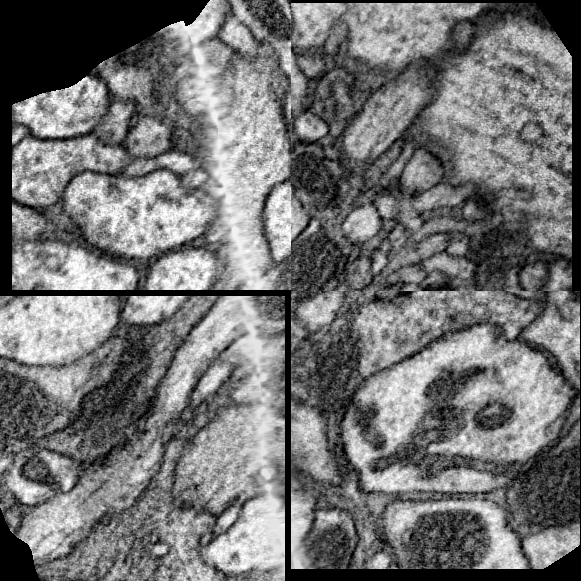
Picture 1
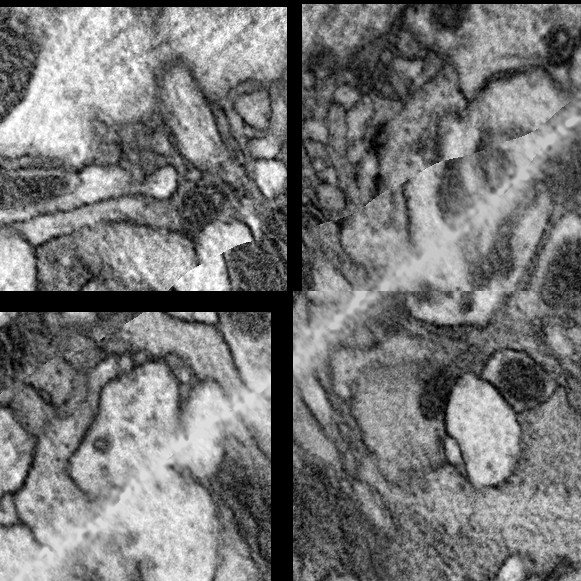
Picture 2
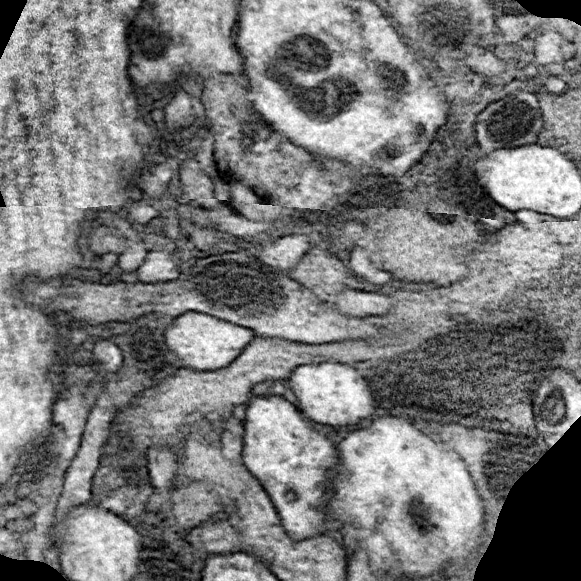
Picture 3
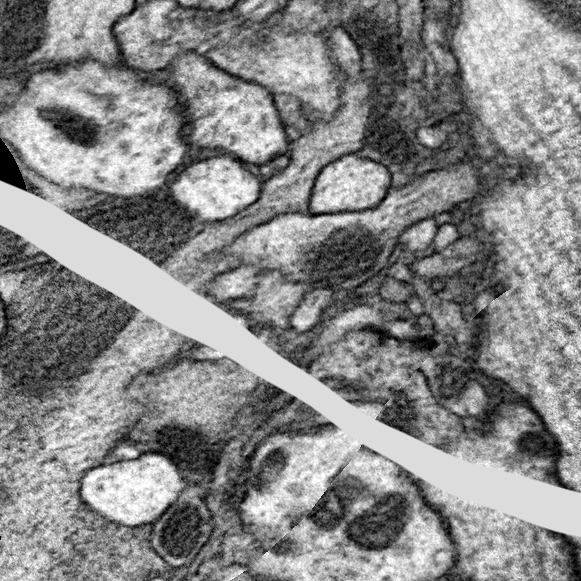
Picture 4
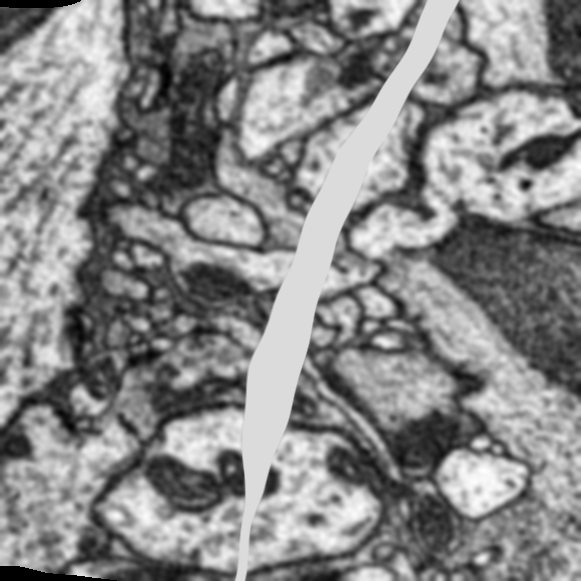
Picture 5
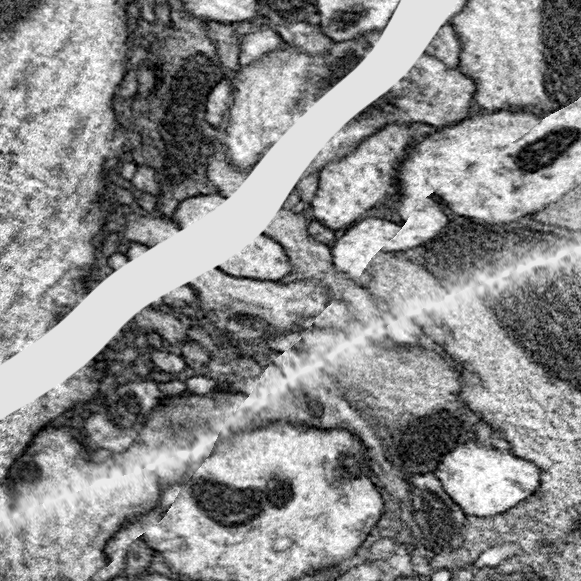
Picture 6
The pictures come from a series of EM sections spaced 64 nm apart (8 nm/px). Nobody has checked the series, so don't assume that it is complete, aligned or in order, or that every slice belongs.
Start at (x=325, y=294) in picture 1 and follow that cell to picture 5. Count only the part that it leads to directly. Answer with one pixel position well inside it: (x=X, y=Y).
(x=321, y=337)

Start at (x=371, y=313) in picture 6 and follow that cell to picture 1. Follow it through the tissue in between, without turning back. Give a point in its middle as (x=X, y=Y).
(x=215, y=379)

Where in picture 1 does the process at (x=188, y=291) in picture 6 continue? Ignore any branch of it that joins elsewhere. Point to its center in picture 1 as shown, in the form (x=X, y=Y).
(x=359, y=227)

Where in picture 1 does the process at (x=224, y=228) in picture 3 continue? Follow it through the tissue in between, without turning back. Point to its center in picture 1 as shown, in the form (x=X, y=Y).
(x=412, y=273)

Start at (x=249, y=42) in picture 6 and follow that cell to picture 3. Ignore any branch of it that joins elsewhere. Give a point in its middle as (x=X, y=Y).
(x=193, y=505)

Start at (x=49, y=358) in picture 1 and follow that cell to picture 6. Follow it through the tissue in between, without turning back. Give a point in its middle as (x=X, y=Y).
(x=510, y=154)

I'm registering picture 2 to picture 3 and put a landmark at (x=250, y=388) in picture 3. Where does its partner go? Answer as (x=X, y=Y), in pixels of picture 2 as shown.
(x=169, y=351)

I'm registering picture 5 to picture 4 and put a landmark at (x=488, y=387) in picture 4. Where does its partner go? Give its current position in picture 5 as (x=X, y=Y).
(x=63, y=388)

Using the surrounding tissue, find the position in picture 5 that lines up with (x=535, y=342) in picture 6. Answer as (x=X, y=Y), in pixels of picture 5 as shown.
(x=536, y=346)

